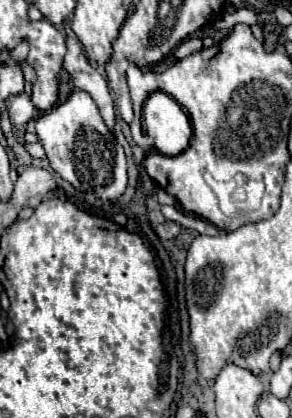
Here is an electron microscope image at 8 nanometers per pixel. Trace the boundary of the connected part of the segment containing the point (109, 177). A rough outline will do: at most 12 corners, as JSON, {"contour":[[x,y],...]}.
{"contour":[[75,91],[37,119],[51,169],[115,201],[125,153],[93,99]]}

